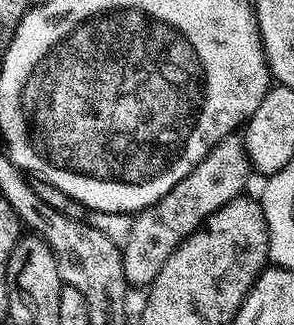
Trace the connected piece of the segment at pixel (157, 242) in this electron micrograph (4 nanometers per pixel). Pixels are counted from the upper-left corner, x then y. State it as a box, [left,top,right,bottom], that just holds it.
[122,132,248,286]

